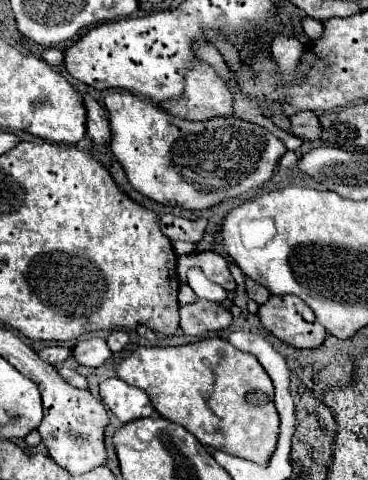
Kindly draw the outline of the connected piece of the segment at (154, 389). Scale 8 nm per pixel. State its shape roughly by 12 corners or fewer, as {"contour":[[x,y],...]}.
{"contour":[[222,338],[140,346],[118,378],[204,446],[266,464],[274,386]]}

